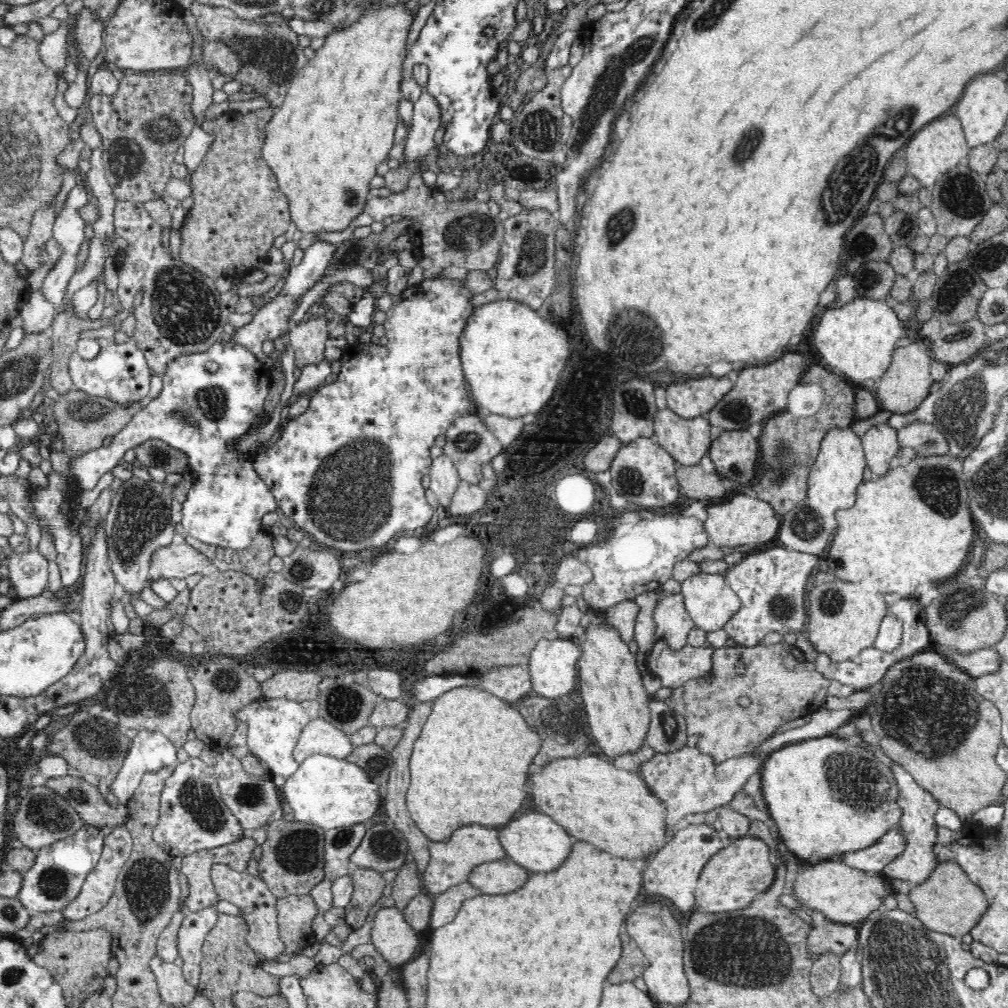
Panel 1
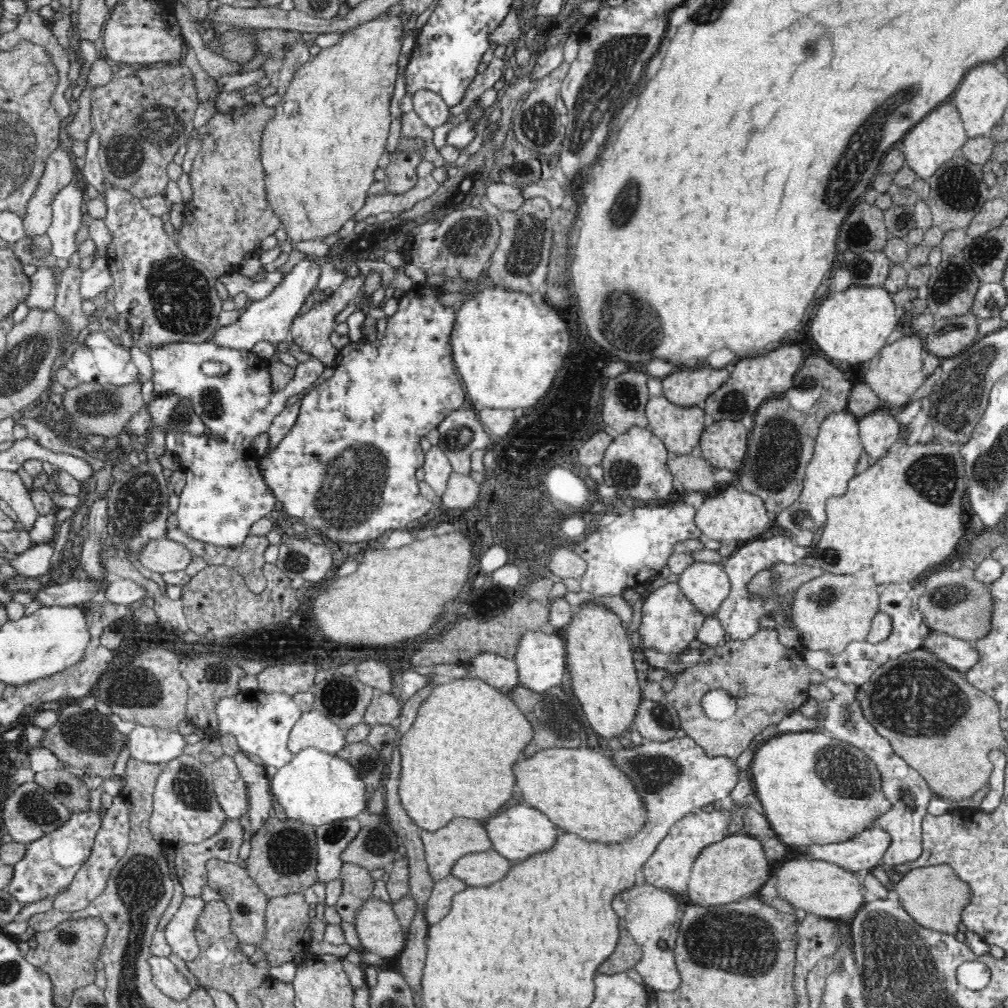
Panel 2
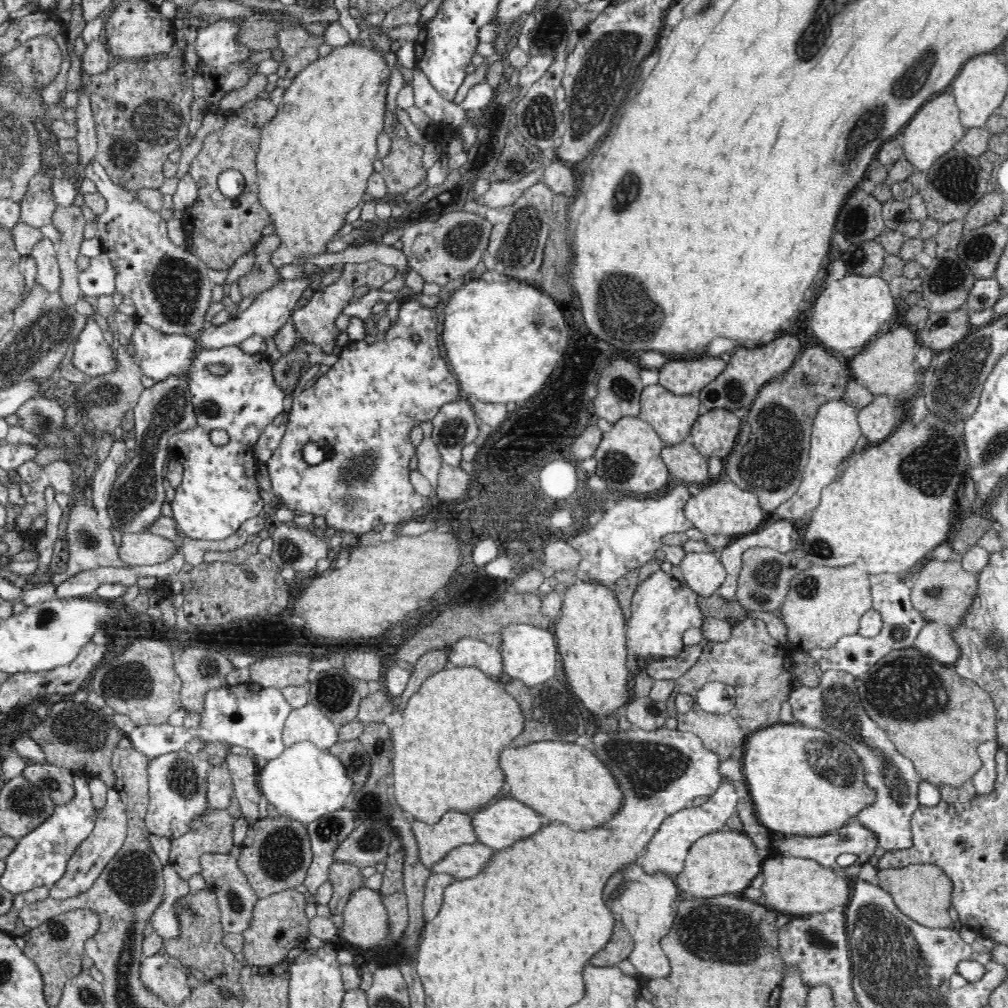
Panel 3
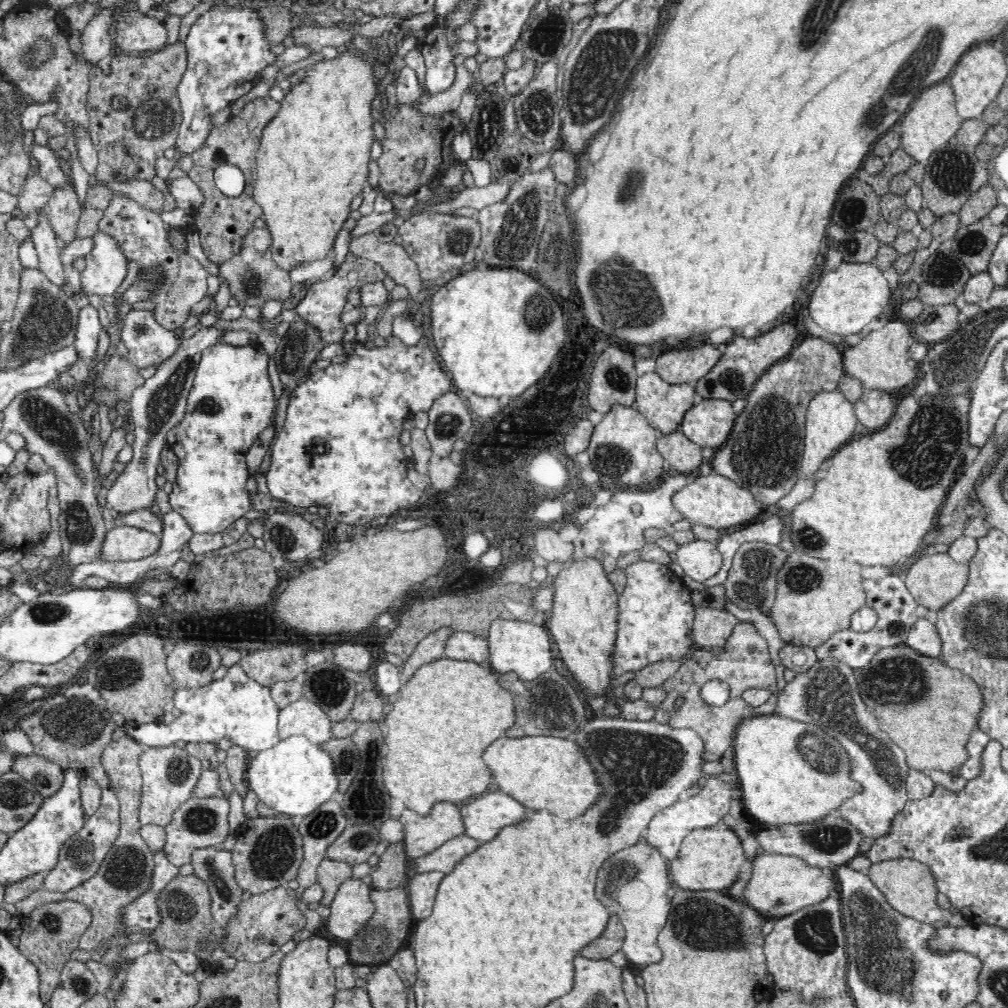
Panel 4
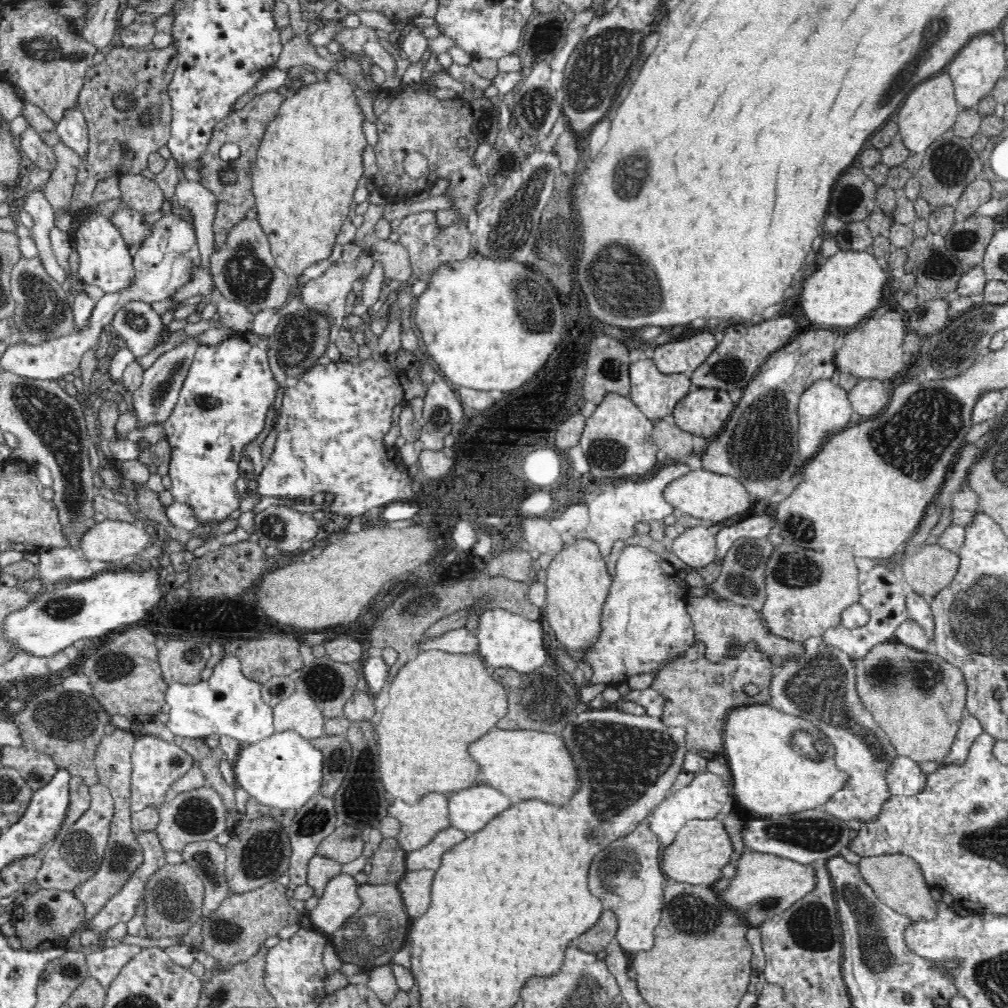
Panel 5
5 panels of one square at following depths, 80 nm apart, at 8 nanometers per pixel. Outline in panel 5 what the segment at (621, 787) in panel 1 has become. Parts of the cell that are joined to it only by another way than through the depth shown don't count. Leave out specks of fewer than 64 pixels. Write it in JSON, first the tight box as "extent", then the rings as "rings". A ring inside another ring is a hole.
{"extent":[467,729,576,803],"rings":[[[492,729],[468,742],[467,753],[478,764],[487,785],[506,796],[541,796],[542,801],[565,803],[576,790],[576,766],[570,754],[562,752],[559,734],[531,729]],[[568,758],[568,760],[566,760]]]}

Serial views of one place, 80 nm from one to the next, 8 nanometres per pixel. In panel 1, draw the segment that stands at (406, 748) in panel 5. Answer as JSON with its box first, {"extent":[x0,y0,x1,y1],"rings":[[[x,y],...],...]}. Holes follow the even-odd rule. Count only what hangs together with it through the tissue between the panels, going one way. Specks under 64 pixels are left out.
{"extent":[406,688,541,840],"rings":[[[456,688],[434,702],[434,710],[415,741],[410,758],[410,787],[406,806],[416,826],[429,840],[445,839],[456,827],[480,824],[497,830],[528,806],[526,776],[541,750],[539,735],[526,723],[517,708],[486,689]]]}

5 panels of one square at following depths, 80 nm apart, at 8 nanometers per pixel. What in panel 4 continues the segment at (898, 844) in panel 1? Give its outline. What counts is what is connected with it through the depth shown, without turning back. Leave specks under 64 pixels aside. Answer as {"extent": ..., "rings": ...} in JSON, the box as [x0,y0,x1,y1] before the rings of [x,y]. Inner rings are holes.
{"extent":[752,812,863,868],"rings":[[[834,812],[810,824],[784,824],[784,826],[757,822],[754,824],[756,828],[752,833],[760,843],[762,853],[798,857],[813,867],[836,868],[838,864],[847,864],[852,858],[858,856],[863,848],[861,831]]]}

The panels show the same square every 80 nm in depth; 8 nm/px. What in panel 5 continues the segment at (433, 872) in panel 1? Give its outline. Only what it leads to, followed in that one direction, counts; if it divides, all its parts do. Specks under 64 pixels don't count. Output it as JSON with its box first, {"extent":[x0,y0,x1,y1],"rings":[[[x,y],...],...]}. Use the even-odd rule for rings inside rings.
{"extent":[388,793,452,852],"rings":[[[438,793],[422,794],[412,804],[406,800],[396,800],[394,806],[388,810],[388,814],[392,818],[400,820],[400,834],[396,838],[400,838],[401,848],[404,852],[424,846],[436,831],[446,825],[452,825],[447,818],[446,798],[443,795]]]}

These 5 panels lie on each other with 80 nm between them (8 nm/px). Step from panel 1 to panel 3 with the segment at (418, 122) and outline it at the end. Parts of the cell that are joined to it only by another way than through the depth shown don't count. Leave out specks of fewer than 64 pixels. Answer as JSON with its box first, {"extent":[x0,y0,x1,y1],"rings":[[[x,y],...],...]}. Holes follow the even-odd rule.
{"extent":[413,66,467,126],"rings":[[[415,66],[413,72],[414,102],[432,122],[449,121],[450,125],[462,126],[467,121],[466,114],[456,103],[447,101],[430,84],[424,73]]]}

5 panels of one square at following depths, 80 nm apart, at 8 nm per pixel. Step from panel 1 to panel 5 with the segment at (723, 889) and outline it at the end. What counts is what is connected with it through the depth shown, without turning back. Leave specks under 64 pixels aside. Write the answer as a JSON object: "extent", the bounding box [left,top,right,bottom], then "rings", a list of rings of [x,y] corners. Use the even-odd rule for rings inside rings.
{"extent":[660,820,734,886],"rings":[[[686,820],[682,828],[676,832],[675,840],[666,848],[661,849],[660,868],[667,878],[675,881],[685,881],[686,884],[706,886],[712,880],[720,880],[722,868],[730,864],[734,846],[728,832],[724,829],[722,820]]]}

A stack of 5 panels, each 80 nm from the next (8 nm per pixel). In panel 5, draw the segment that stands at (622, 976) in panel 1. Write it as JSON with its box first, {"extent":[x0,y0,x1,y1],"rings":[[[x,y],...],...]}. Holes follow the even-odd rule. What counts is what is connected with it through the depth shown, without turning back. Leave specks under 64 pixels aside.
{"extent":[572,909,617,955],"rings":[[[603,909],[603,913],[597,923],[589,930],[586,930],[584,934],[576,936],[572,940],[572,944],[576,948],[580,948],[584,952],[589,952],[592,955],[598,954],[598,952],[604,952],[606,946],[615,938],[616,926],[617,922],[614,912]]]}

